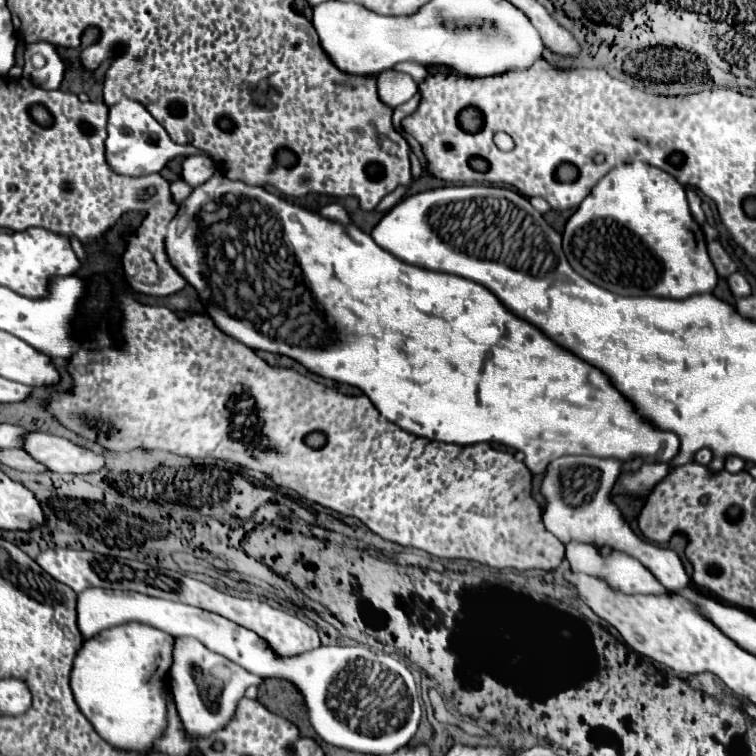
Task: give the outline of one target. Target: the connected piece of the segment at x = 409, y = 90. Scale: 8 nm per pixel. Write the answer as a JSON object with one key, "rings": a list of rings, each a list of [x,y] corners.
{"rings":[[[397,70],[381,72],[377,76],[377,88],[379,88],[379,98],[391,108],[397,108],[399,104],[407,102],[417,92],[417,84],[413,82],[413,78]]]}

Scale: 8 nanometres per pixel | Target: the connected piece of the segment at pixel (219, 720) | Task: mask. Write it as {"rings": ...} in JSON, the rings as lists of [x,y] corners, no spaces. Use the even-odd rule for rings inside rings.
{"rings":[[[175,638],[173,644],[173,664],[169,670],[169,684],[175,696],[177,712],[183,720],[183,726],[193,736],[207,736],[213,730],[219,730],[231,720],[235,704],[245,696],[249,684],[259,682],[257,676],[243,670],[235,662],[223,658],[221,654],[209,652],[195,638]]]}

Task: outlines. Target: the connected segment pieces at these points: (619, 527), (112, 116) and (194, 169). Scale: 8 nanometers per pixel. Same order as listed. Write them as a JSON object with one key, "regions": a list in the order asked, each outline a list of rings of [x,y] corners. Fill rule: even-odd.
{"regions":[[[[561,456],[555,458],[543,476],[541,482],[541,494],[545,498],[545,510],[543,510],[543,524],[545,528],[557,536],[563,544],[569,542],[583,542],[593,546],[609,546],[613,550],[625,552],[633,556],[635,560],[643,562],[655,578],[667,586],[669,590],[683,588],[691,582],[687,576],[681,558],[663,546],[647,544],[643,538],[639,538],[631,526],[623,520],[617,504],[613,502],[613,486],[619,478],[619,460],[605,460],[595,456]]],[[[123,100],[109,108],[107,132],[109,132],[109,138],[105,142],[107,162],[111,162],[111,168],[115,172],[123,172],[127,176],[145,176],[151,172],[161,172],[163,166],[175,156],[197,152],[191,146],[179,146],[173,140],[169,140],[165,128],[145,110],[143,104],[135,100]]],[[[203,154],[187,156],[183,160],[183,180],[193,188],[207,182],[213,176],[213,172],[215,172],[215,164]]]]}

